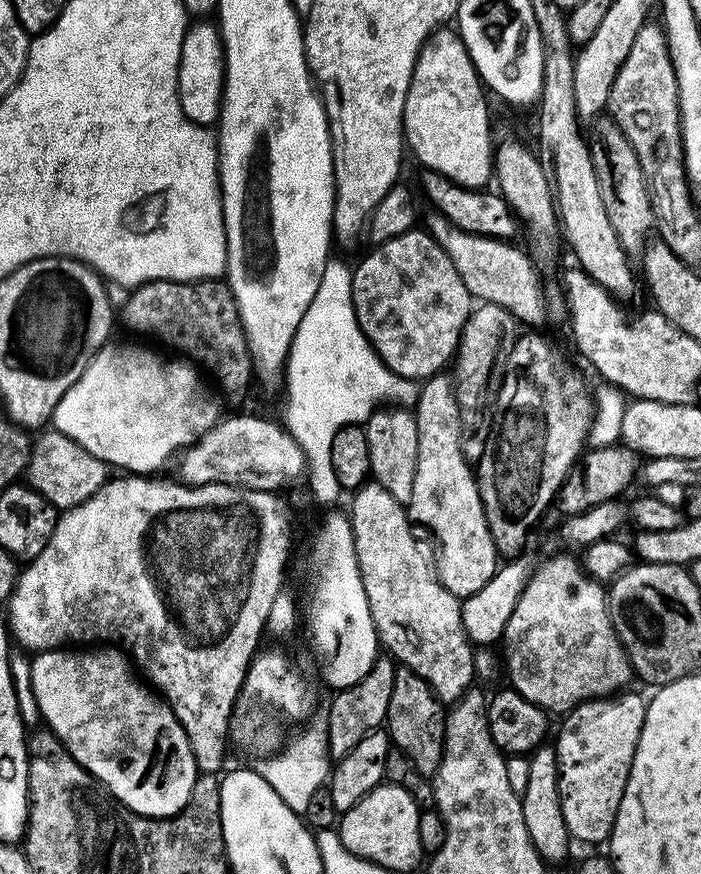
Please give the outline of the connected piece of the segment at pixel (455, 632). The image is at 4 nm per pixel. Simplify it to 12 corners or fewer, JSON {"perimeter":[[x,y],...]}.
{"perimeter":[[350,498],[379,643],[443,705],[476,678],[459,597],[407,509]]}

